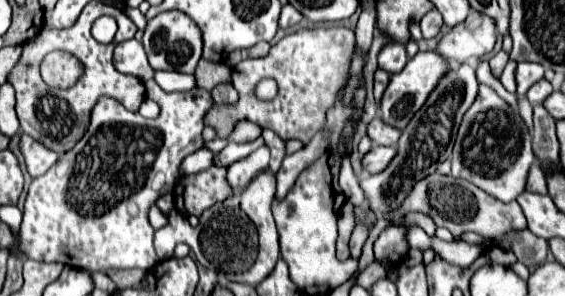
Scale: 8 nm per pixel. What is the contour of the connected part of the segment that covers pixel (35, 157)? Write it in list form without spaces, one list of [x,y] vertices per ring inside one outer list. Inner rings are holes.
[[[21,135],[19,141],[19,149],[25,157],[25,165],[27,165],[27,173],[31,177],[43,175],[55,161],[57,161],[57,153],[53,153],[51,149],[43,147],[39,141],[33,141],[33,137],[29,135]]]

